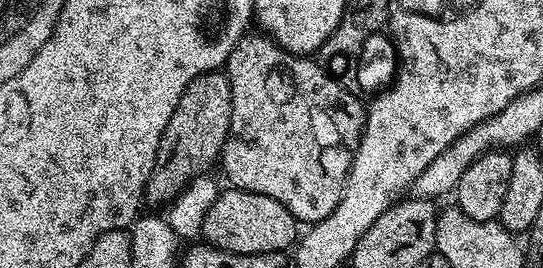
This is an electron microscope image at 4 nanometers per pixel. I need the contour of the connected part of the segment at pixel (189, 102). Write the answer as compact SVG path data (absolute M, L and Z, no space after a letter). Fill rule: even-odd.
M211 70L197 76L185 88L181 100L163 133L159 151L155 157L155 167L147 181L146 205L166 207L174 202L181 191L197 178L208 173L211 165L220 161L223 145L229 132L233 100L231 85L226 73Z

